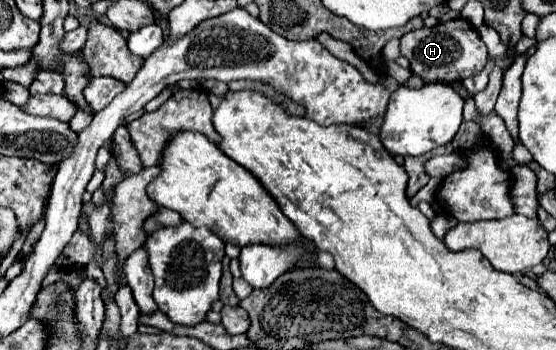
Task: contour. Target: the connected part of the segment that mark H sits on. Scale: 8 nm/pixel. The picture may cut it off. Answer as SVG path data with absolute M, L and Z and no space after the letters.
M462 17L438 23L432 29L422 27L406 33L400 39L400 53L410 61L410 69L424 83L446 83L446 85L456 85L468 77L478 75L484 69L488 55L486 45L482 43L476 27Z

